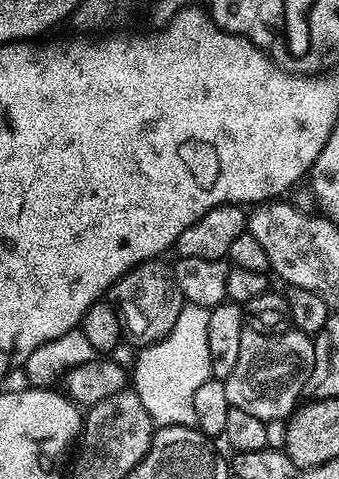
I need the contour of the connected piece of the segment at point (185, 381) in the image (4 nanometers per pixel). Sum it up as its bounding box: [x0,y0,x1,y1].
[132,303,211,427]

